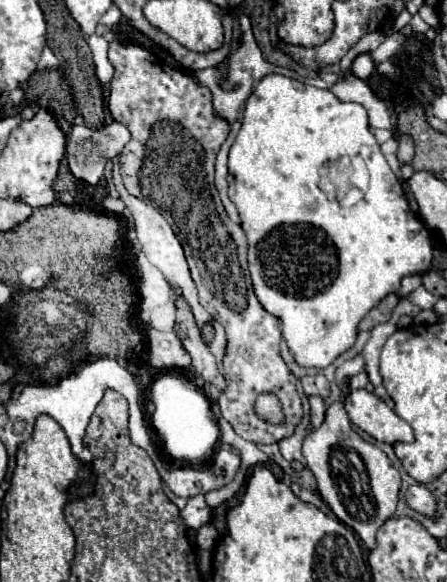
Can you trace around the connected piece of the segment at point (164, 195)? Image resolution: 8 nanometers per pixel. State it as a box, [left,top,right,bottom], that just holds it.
[108,39,302,445]

